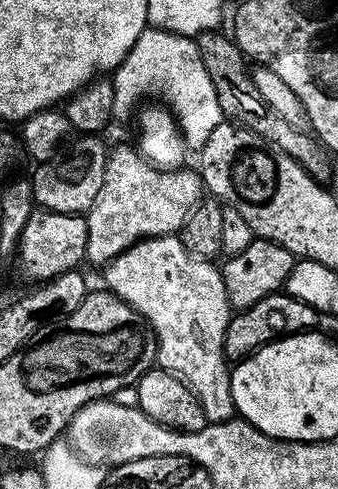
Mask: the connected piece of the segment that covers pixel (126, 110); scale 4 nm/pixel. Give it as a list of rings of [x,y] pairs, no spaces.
[[[147,27],[137,38],[128,57],[114,69],[110,80],[114,93],[112,116],[115,120],[131,118],[137,108],[136,103],[154,92],[164,99],[162,101],[174,116],[189,150],[200,151],[212,130],[224,121],[216,89],[200,57],[198,44],[189,36]]]

